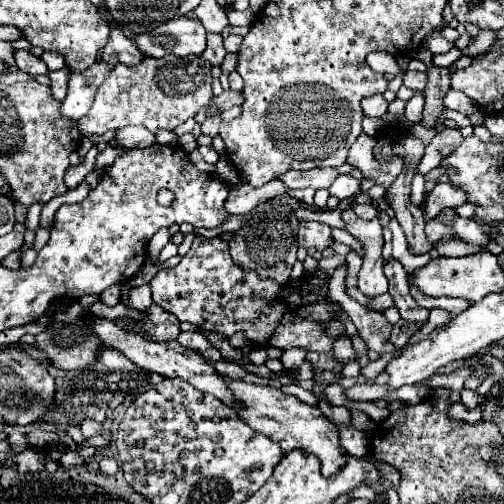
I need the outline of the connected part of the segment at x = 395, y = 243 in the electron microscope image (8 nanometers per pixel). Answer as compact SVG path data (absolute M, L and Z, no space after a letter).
M395 218L390 220L388 227L392 231L392 256L404 266L410 279L410 274L412 274L416 268L428 264L431 257L429 254L417 256L409 252L406 236Z

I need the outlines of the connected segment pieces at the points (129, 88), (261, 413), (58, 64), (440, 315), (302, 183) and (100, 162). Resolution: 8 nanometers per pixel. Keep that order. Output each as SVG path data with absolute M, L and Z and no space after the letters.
M202 56L142 58L136 66L116 64L98 88L88 114L78 120L78 130L86 136L120 130L124 126L144 126L152 134L172 130L210 104L210 84L210 64Z
M224 376L224 382L228 384L228 388L234 394L236 402L232 408L236 410L240 420L250 424L256 432L262 432L264 436L268 436L270 440L280 444L284 454L294 448L302 448L304 452L318 456L322 462L324 476L336 474L338 468L342 468L342 464L346 464L346 460L340 454L336 428L330 424L330 420L316 406L304 404L296 396L288 396L280 390L274 390L268 386L258 386L258 384L248 384L242 380L234 380L230 376Z
M44 52L42 62L48 66L48 70L62 70L66 66L66 62L62 60L62 56L58 56L58 52Z
M438 308L430 310L430 318L428 318L428 324L424 324L424 328L422 328L420 332L416 332L416 334L410 338L408 346L422 342L424 338L428 338L428 334L430 334L430 332L432 332L436 326L440 326L440 324L446 324L448 320L450 320L450 314L448 314L446 310L438 310Z
M314 168L314 170L288 170L278 176L282 184L286 184L290 190L296 188L328 188L338 178L336 168Z
M107 146L103 151L98 153L95 166L97 167L98 165L97 168L100 169L105 168L105 166L111 166L116 158L124 152L124 150L118 150L111 146Z

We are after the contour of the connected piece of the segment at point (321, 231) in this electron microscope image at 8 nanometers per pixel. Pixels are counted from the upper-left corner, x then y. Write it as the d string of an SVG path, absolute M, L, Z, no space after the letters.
M302 222L300 230L298 230L298 242L304 248L324 250L330 244L330 240L332 240L330 232L332 230L330 230L328 224L322 224L322 222Z

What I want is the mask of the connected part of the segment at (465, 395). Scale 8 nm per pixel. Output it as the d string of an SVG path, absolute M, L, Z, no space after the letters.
M462 390L462 404L468 408L468 410L474 410L478 404L484 402L484 396L476 394L474 390Z

